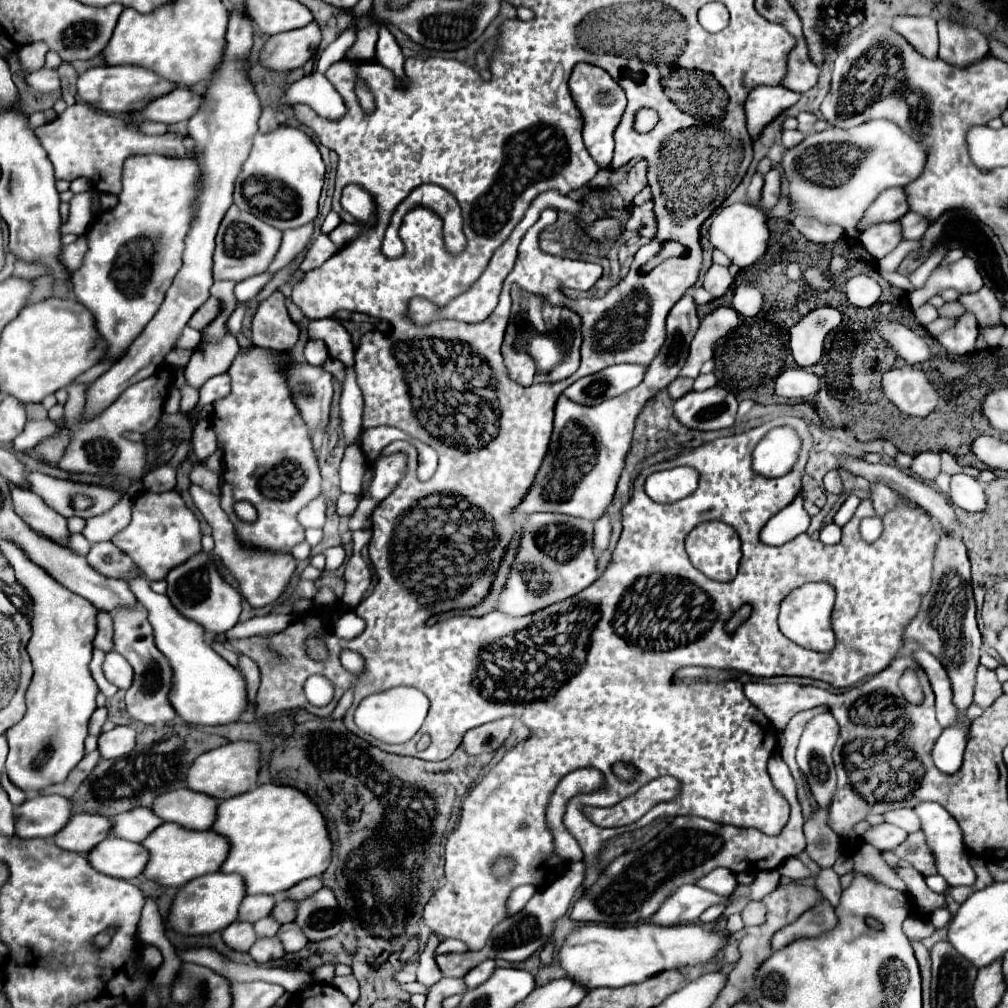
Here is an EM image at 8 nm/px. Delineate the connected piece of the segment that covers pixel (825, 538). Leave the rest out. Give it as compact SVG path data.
M837 524L825 526L825 528L821 530L821 534L819 534L819 540L821 540L823 544L835 544L835 542L839 542L839 538L841 538L841 528L839 528Z

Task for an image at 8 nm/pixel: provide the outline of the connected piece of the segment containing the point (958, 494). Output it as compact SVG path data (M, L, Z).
M953 474L951 476L951 490L949 490L949 500L967 510L967 512L979 512L985 510L985 492L983 484L979 484L973 476L969 474Z

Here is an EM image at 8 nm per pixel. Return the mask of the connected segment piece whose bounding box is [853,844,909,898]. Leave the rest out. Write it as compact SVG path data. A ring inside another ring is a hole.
M861 844L859 850L853 854L853 862L855 862L855 872L871 874L881 884L891 886L891 888L899 888L909 898L909 890L907 890L907 884L903 882L903 878L881 858L881 852L877 852L873 846Z

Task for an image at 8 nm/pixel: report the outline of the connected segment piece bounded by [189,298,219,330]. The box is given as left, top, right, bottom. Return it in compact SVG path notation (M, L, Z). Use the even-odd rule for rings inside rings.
M209 298L189 320L189 326L195 330L203 330L219 312L219 302L215 298Z

